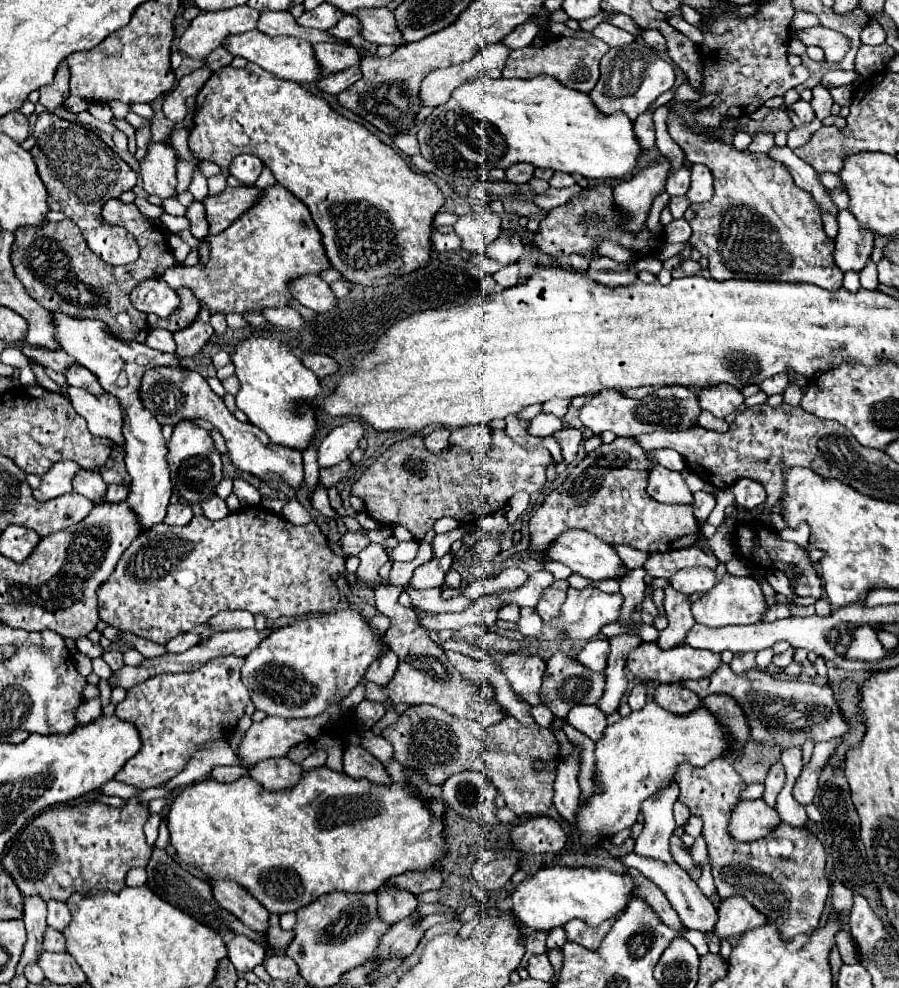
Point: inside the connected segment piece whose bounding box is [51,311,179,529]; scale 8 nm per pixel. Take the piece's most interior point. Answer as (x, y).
(119, 365)

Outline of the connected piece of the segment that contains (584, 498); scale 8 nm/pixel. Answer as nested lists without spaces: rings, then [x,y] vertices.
[[[615,439],[609,445],[587,453],[587,457],[567,475],[567,479],[551,491],[541,507],[529,519],[529,549],[549,561],[547,551],[555,539],[569,529],[585,529],[603,541],[617,545],[625,543],[639,551],[657,553],[691,547],[699,539],[699,525],[691,515],[693,507],[675,507],[671,513],[667,505],[659,503],[645,491],[647,477],[657,465],[635,439]]]

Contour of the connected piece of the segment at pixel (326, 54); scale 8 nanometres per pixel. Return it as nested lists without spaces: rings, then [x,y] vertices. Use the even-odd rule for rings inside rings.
[[[319,43],[313,47],[313,53],[319,63],[321,77],[327,77],[331,73],[359,65],[361,61],[357,51],[351,51],[351,47],[339,45],[339,43]]]

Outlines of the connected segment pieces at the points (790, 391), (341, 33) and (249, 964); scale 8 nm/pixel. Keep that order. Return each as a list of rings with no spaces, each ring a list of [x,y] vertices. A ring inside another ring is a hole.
[[[789,385],[783,393],[783,403],[795,407],[795,405],[799,405],[799,399],[801,399],[801,389],[795,387],[795,385]]]
[[[345,15],[335,27],[329,29],[329,33],[335,37],[341,37],[341,39],[351,39],[351,37],[359,35],[359,21],[353,19],[351,15]]]
[[[235,935],[227,943],[227,959],[235,965],[237,971],[253,971],[265,959],[265,949],[247,939],[245,935]]]

